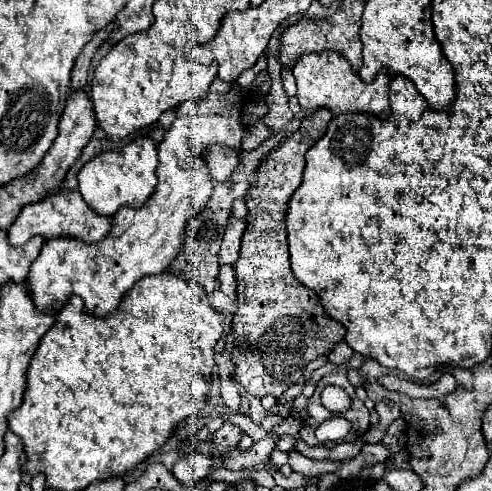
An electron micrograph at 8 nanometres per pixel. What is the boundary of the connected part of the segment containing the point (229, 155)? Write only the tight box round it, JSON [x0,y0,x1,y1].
[204,146,238,182]

